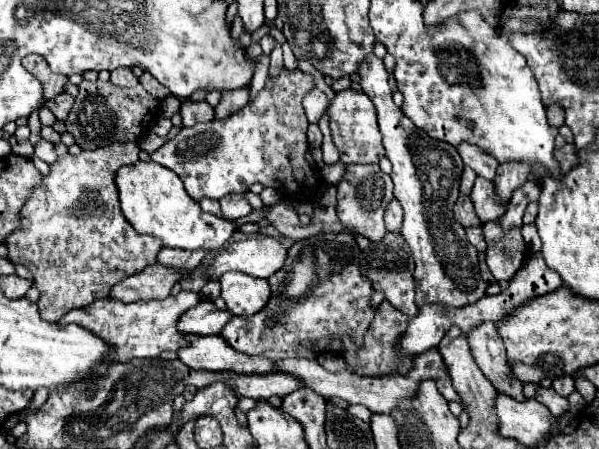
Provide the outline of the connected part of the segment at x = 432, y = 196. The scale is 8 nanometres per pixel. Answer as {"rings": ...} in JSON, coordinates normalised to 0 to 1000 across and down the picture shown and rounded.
{"rings":[[[614,120],[598,147],[598,165],[608,209],[618,214],[631,245],[631,276],[641,303],[644,352],[654,361],[658,379],[651,388],[658,405],[658,441],[674,463],[674,499],[668,521],[678,530],[694,584],[694,677],[745,677],[771,686],[801,668],[811,655],[811,633],[801,619],[795,557],[778,535],[775,508],[755,490],[755,459],[765,441],[768,388],[775,374],[765,334],[698,294],[688,269],[674,258],[654,223],[648,160],[634,129]]]}

